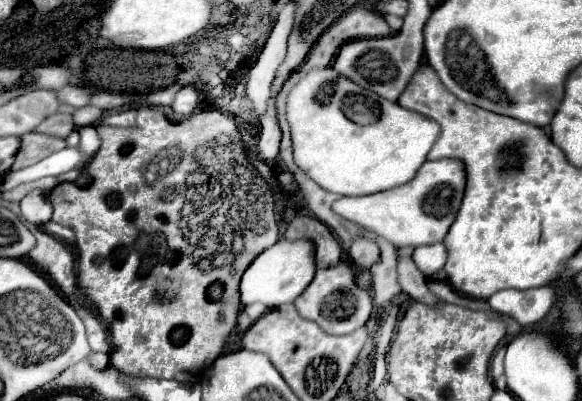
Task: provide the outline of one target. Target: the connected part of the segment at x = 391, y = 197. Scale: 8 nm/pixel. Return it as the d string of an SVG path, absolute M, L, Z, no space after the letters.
M452 158L428 160L420 166L412 182L406 182L404 186L396 186L392 190L376 192L372 196L340 198L332 204L332 208L336 214L386 238L396 248L422 246L442 242L442 238L446 236L448 228L452 226L458 214L464 190L466 190L464 162Z

